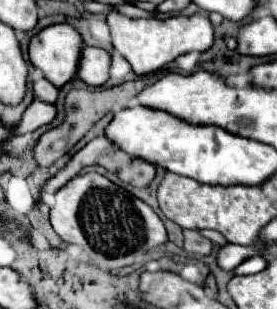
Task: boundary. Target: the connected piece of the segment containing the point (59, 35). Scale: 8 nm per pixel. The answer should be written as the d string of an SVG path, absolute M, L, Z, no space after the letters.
M55 24L31 38L29 62L39 68L55 88L61 88L77 72L81 46L81 36L71 26Z

